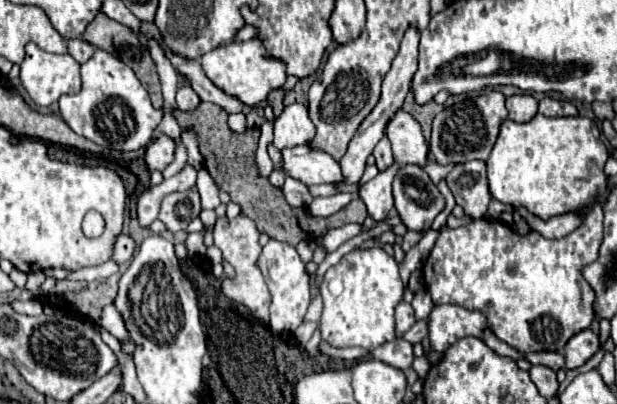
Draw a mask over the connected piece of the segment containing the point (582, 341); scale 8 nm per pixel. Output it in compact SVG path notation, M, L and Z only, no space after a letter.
M590 328L578 332L566 344L566 350L564 350L566 368L578 368L578 366L582 366L588 358L592 358L598 352L598 348L600 348L598 334L594 334Z

